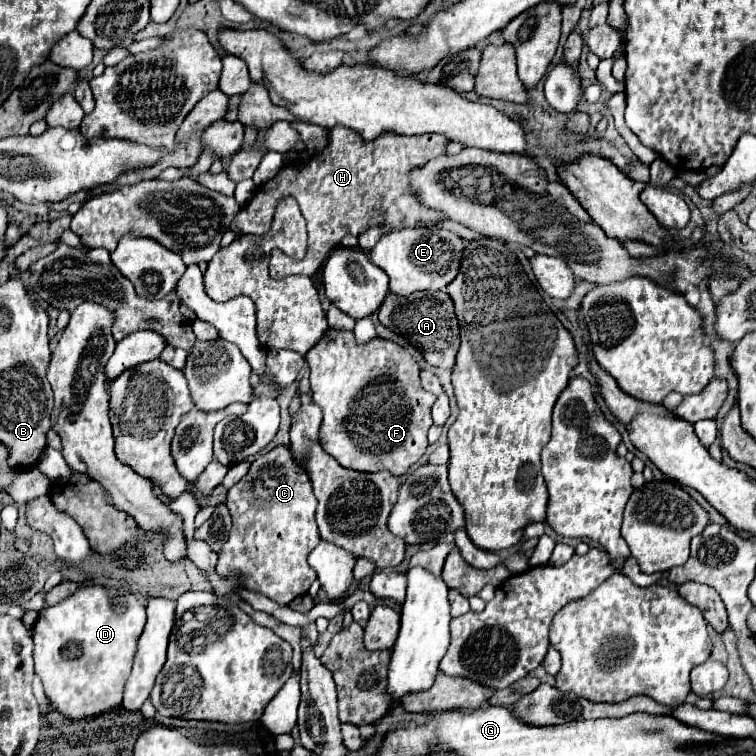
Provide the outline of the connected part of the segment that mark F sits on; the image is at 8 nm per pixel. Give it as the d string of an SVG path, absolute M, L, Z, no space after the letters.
M329 328L323 338L305 356L311 368L311 396L323 410L319 440L323 450L333 456L341 466L359 472L387 470L393 476L403 476L425 454L427 430L431 428L431 406L435 396L423 390L419 382L419 364L399 344L383 338L373 338L365 346L355 342L349 330Z

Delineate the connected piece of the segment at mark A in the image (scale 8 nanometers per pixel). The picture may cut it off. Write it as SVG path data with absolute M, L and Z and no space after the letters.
M441 290L441 292L413 292L411 296L403 298L397 294L389 294L379 308L379 322L399 334L403 340L407 340L411 346L415 346L427 364L435 368L453 368L455 366L455 356L461 344L459 338L459 322L455 316L453 300L451 296Z

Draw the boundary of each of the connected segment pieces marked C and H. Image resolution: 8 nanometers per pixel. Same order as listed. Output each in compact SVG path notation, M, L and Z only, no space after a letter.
M277 446L265 456L257 458L251 464L249 474L229 490L227 508L233 518L233 528L229 540L223 546L223 552L219 554L217 572L229 574L233 570L239 570L243 574L243 586L247 590L261 592L279 604L289 604L297 596L303 596L317 578L315 570L307 562L307 556L313 550L313 546L317 546L321 536L315 524L317 498L313 494L307 472L301 466L297 466L297 462L291 456L291 450L287 446Z
M335 126L329 130L327 146L315 154L309 162L283 166L275 178L265 182L255 190L255 196L245 204L233 218L231 230L235 236L243 234L267 234L277 200L281 196L295 196L301 212L307 220L309 246L303 260L279 254L271 254L271 274L273 278L285 278L291 274L313 276L317 268L327 260L331 250L337 248L345 234L359 236L371 226L381 226L385 230L401 230L411 226L429 226L443 220L439 210L423 206L409 182L409 174L415 168L425 166L431 158L445 154L449 140L443 134L427 136L405 136L405 134L381 134L371 142L365 142L355 130L345 126Z

